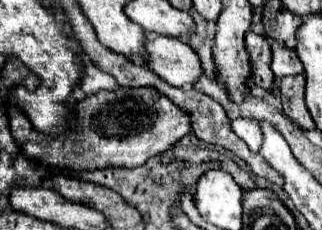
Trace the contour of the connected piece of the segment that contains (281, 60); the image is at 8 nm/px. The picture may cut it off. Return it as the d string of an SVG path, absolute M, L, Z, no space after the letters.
M272 41L272 73L276 79L288 77L288 75L298 75L302 73L302 63L296 55L294 49L286 49L280 43Z

